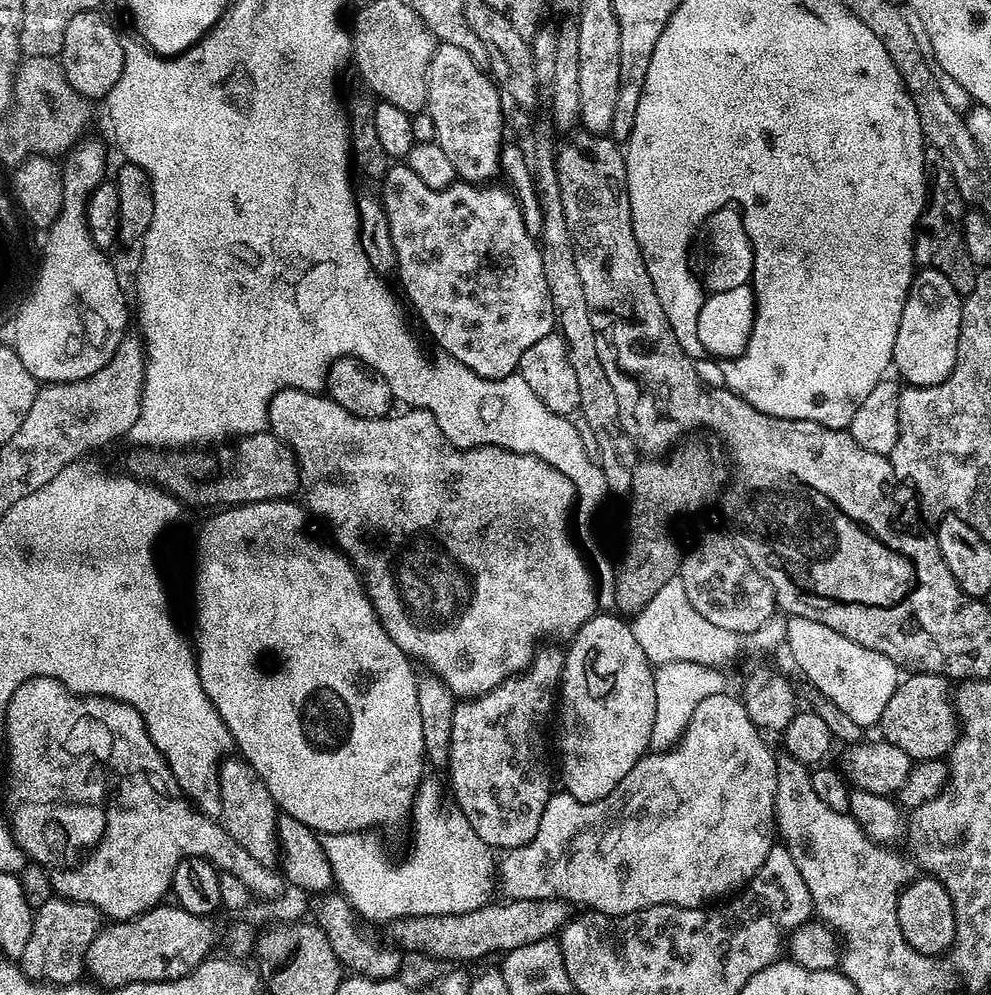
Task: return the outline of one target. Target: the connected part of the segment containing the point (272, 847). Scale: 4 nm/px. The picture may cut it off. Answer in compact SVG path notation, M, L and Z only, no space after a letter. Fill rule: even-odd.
M228 758L221 763L218 793L220 792L220 808L224 811L222 823L226 831L264 868L275 869L281 859L280 842L276 835L276 818L278 809L270 790L266 790L266 782L243 759Z

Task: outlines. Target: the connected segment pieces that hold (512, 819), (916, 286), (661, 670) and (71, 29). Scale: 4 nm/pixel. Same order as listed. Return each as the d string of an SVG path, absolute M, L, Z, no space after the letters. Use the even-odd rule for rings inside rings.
M548 664L545 668L540 668L536 676L529 674L520 674L511 680L506 680L491 692L486 692L482 696L469 699L467 702L457 703L454 714L452 715L452 755L450 757L450 769L452 768L452 786L456 790L454 800L460 805L461 810L465 812L466 818L478 832L479 838L486 842L495 850L507 850L517 848L523 844L528 844L538 834L538 826L542 822L542 814L548 805L548 797L553 795L552 776L548 773L548 760L544 757L544 736L540 731L548 724L548 715L554 712L554 692L548 689L548 684L555 685L559 681L561 665Z
M924 266L921 272L919 269L913 275L892 351L892 364L900 371L899 379L905 385L933 388L950 378L956 368L963 317L964 301L960 292L950 286L950 278L946 278L946 274L937 268Z
M674 660L659 665L654 675L654 726L650 730L649 749L653 753L666 752L676 747L684 737L684 731L692 721L698 702L706 702L714 694L726 691L724 676L719 667L711 668L698 662Z
M93 10L74 14L74 18L70 18L58 57L72 91L89 102L103 101L107 97L114 82L118 82L124 61L125 45L120 44L120 36L112 29L111 22L103 20L100 14Z

